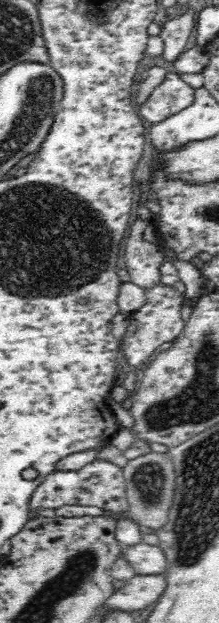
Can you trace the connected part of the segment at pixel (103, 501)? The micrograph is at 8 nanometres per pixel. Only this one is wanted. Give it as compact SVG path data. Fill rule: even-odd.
M96 459L73 472L51 472L50 476L31 496L33 518L41 507L56 509L65 505L97 506L105 511L120 513L127 511L126 481L122 468L107 460Z

